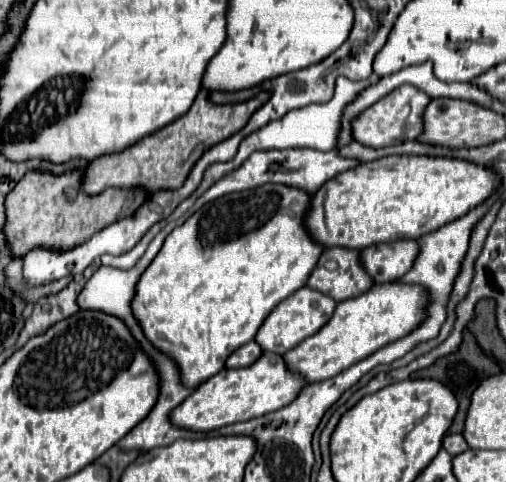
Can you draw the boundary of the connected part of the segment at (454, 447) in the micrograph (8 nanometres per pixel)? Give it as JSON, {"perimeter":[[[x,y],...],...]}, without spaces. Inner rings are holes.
{"perimeter":[[[446,435],[442,447],[444,447],[450,455],[460,455],[462,451],[468,449],[468,445],[466,445],[466,441],[464,441],[462,435]]]}

